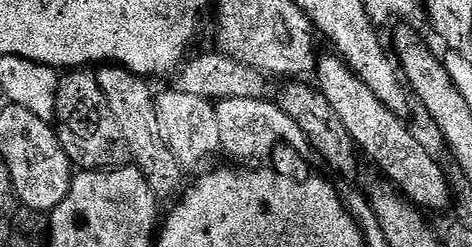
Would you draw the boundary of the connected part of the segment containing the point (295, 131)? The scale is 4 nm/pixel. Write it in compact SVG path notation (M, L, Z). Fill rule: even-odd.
M227 99L218 101L215 105L217 118L219 119L219 139L222 150L233 157L238 157L238 162L249 163L254 157L254 162L261 163L264 157L273 153L273 148L282 141L293 149L305 149L307 142L305 133L293 119L277 104L276 100L266 99Z

